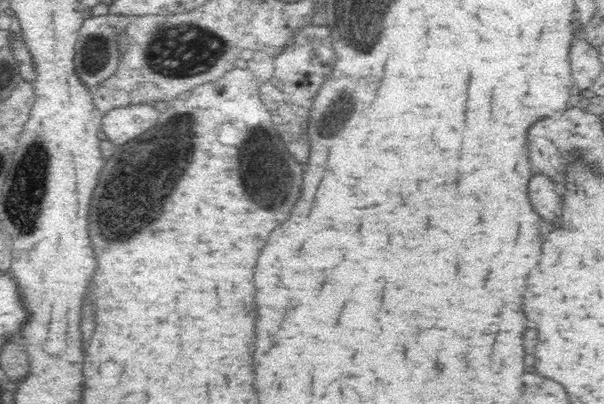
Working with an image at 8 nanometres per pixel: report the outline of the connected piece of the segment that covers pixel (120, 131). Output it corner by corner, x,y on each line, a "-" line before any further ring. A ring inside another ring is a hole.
134,103
103,114
101,131
113,145
122,145
157,124
160,105

